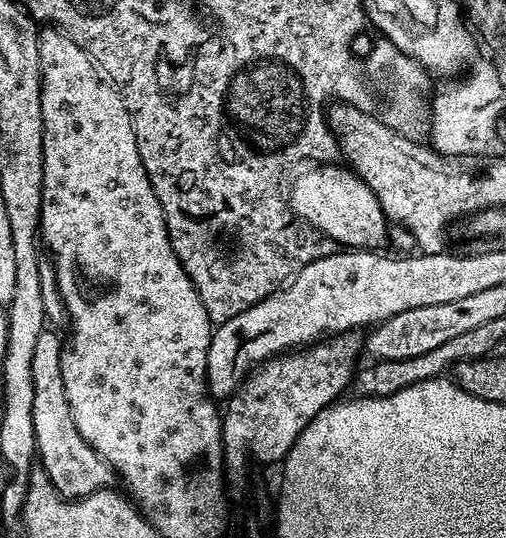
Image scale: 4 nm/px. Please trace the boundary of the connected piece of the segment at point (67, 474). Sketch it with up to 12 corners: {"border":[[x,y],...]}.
{"border":[[63,340],[32,361],[37,462],[63,499],[113,488],[64,393]]}

